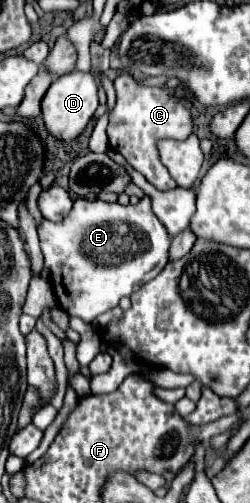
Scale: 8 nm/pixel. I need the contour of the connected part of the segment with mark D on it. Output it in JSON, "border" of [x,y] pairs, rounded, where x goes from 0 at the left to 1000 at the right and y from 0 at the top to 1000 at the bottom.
{"border":[[[284,143],[284,147],[260,147],[260,151],[212,159],[212,167],[196,171],[188,187],[164,199],[164,227],[172,227],[180,254],[212,274],[228,274],[244,282],[292,282],[348,254],[388,211],[396,211],[388,167],[380,167],[372,151],[348,143]]]}

